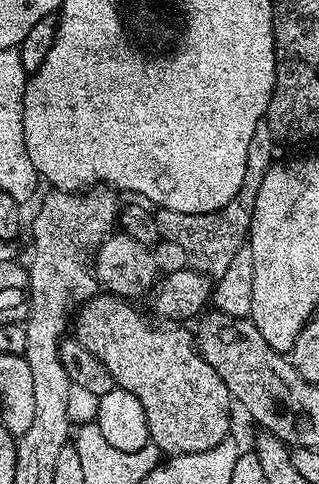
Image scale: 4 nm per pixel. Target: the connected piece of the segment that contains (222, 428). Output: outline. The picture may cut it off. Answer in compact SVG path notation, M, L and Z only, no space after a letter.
M110 292L96 293L74 315L74 339L83 344L108 369L118 389L133 392L133 396L141 400L141 408L145 408L145 420L149 424L150 445L156 446L167 456L192 454L213 448L232 433L233 399L229 388L225 388L225 380L221 380L221 376L217 376L217 372L209 368L207 361L199 355L190 329L187 331L187 328L179 324L151 326L152 319L146 313L143 315L135 306L138 305Z

